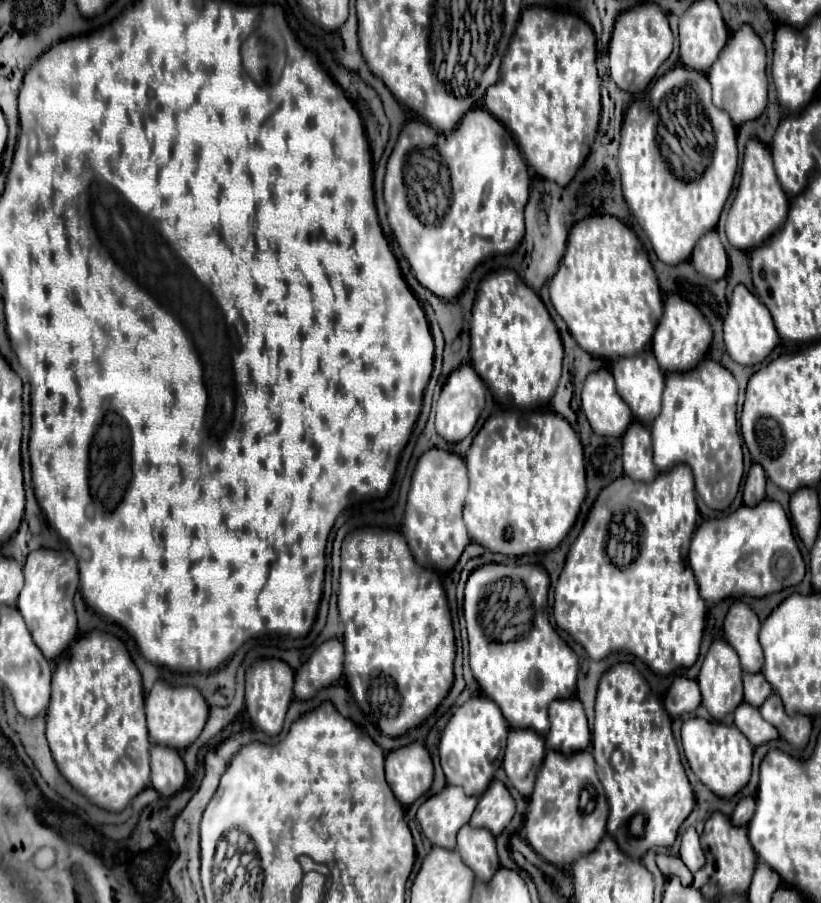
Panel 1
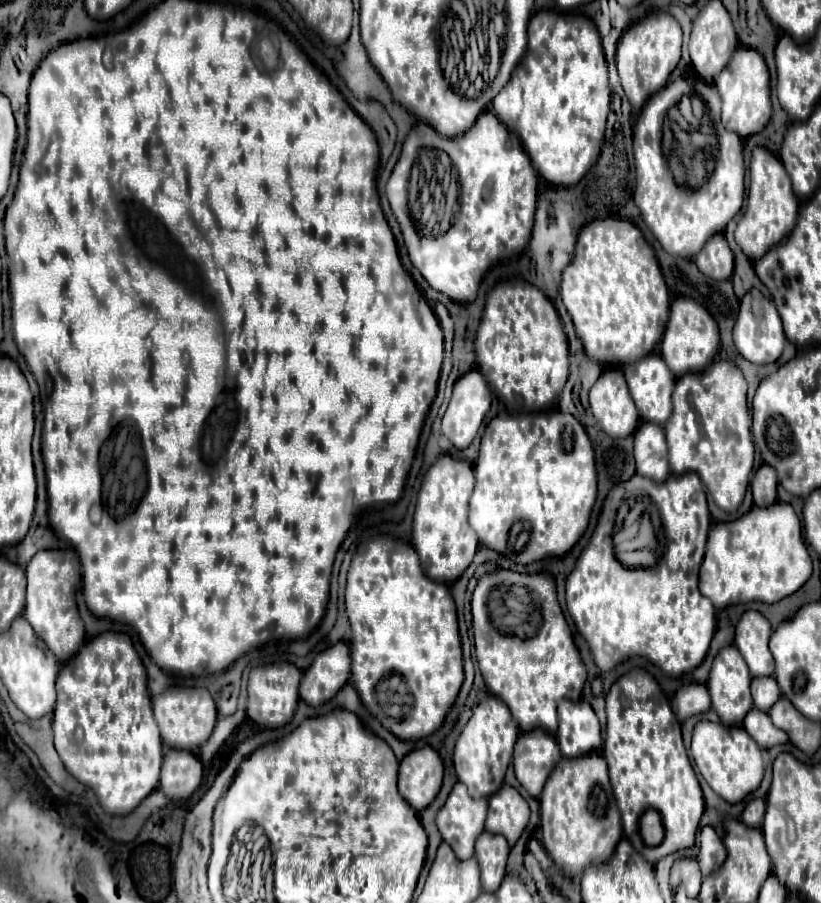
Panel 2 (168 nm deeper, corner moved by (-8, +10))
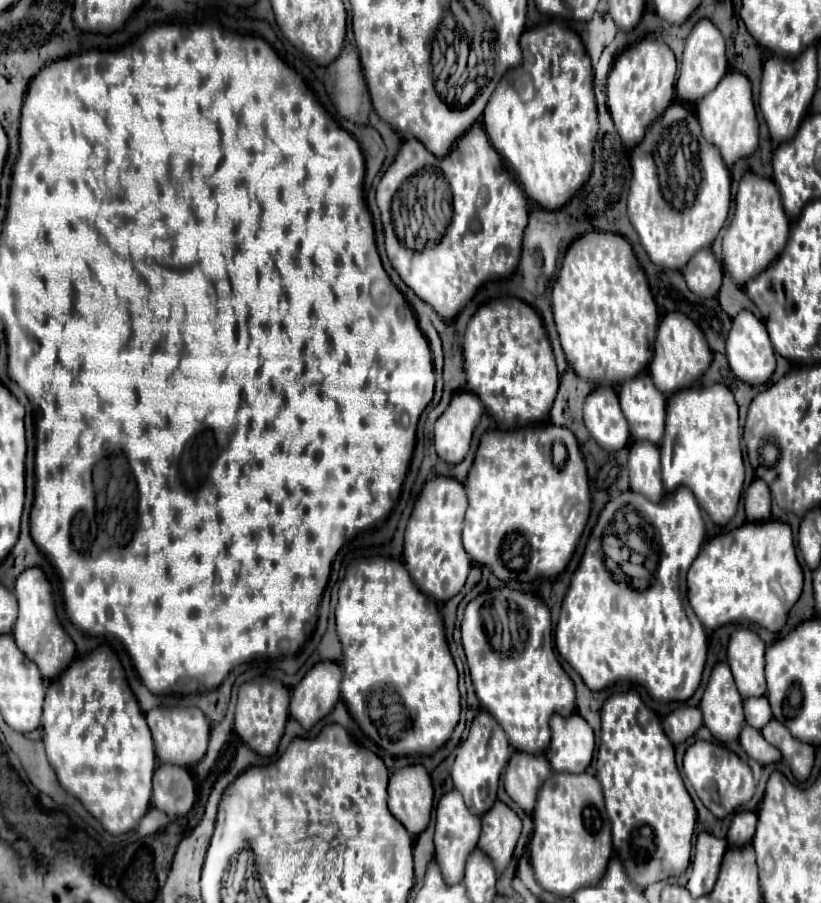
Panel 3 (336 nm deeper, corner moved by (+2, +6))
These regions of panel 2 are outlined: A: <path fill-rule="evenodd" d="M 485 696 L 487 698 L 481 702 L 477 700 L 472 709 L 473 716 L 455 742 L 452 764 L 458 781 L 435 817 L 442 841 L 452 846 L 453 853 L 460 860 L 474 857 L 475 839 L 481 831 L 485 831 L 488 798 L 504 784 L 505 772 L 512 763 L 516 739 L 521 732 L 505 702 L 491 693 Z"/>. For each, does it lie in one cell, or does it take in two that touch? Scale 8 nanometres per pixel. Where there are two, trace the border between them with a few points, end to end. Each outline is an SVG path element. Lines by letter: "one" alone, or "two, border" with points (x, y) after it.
A: two, border (458, 781), (474, 797), (482, 796), (487, 799)

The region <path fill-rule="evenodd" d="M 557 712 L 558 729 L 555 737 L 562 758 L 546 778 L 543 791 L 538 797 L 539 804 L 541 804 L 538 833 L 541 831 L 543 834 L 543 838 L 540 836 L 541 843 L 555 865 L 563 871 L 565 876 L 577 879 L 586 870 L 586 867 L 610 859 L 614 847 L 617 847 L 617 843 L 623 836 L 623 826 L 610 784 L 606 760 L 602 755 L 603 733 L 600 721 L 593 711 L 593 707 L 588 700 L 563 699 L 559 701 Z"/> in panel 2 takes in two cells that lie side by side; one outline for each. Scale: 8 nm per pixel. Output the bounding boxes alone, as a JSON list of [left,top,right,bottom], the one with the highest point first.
[[555,700,602,758],[538,752,623,879]]

